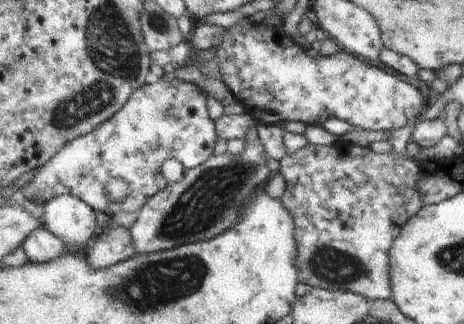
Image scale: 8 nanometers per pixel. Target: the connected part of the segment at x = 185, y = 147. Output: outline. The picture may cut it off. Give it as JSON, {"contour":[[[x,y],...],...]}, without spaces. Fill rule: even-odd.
{"contour":[[[160,79],[154,84],[145,84],[127,105],[117,112],[111,120],[95,128],[91,133],[71,140],[49,163],[37,169],[35,176],[24,187],[24,195],[34,203],[45,204],[63,194],[71,194],[87,202],[99,214],[117,215],[117,213],[135,212],[147,204],[147,201],[159,191],[168,187],[169,181],[161,173],[161,164],[166,159],[174,158],[186,170],[198,168],[215,151],[218,131],[207,111],[207,94],[195,82],[182,79]],[[111,178],[122,178],[129,185],[129,195],[119,202],[112,202],[105,197],[105,183]]]}

